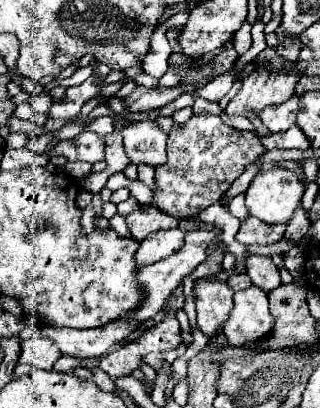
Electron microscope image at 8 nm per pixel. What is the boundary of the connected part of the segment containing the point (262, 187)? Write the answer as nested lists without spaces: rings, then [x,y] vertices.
[[[269,168],[259,172],[249,184],[245,204],[251,216],[267,224],[281,224],[293,218],[295,208],[301,204],[303,190],[295,172]]]

